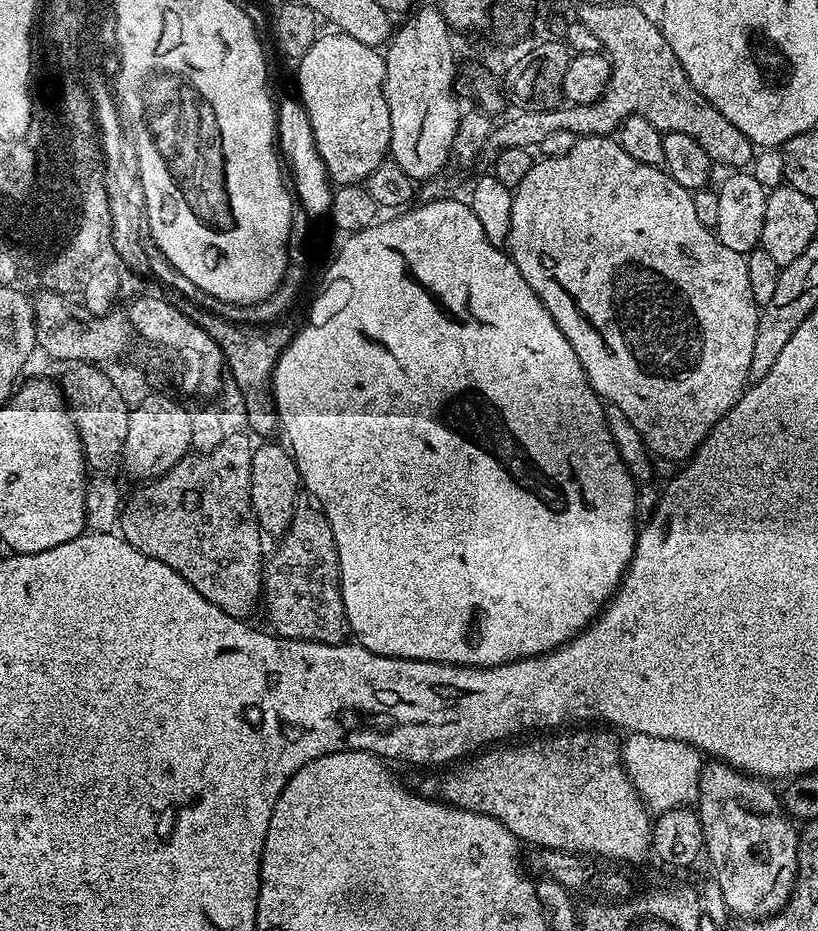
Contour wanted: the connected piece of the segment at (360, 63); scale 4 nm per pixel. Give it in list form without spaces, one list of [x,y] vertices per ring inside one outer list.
[[[336,30],[333,36],[317,35],[314,46],[299,57],[296,68],[296,84],[300,87],[298,99],[308,111],[318,152],[326,170],[337,185],[363,185],[370,174],[385,163],[390,146],[390,106],[384,93],[384,58],[373,45],[358,42]]]

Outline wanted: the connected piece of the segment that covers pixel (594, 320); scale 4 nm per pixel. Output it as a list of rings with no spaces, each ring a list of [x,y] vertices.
[[[582,136],[569,153],[561,156],[544,156],[533,163],[530,174],[512,194],[510,210],[510,234],[506,251],[512,257],[514,266],[530,282],[530,290],[538,294],[542,306],[550,310],[550,318],[566,334],[566,342],[574,346],[578,362],[586,374],[588,384],[600,397],[601,401],[618,406],[646,442],[653,457],[668,459],[673,462],[687,461],[696,453],[696,448],[707,438],[715,424],[740,401],[750,384],[748,367],[754,358],[754,338],[758,334],[761,305],[750,290],[750,270],[745,253],[730,250],[722,246],[715,231],[703,224],[694,211],[694,198],[663,167],[646,166],[638,158],[630,158],[622,150],[619,139],[612,136]]]

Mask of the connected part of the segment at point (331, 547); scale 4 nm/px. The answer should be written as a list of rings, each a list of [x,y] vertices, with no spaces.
[[[301,491],[294,518],[279,537],[276,553],[264,570],[262,612],[268,615],[271,631],[288,640],[313,640],[319,644],[345,643],[346,606],[340,589],[338,550],[334,530],[320,509],[318,498]]]

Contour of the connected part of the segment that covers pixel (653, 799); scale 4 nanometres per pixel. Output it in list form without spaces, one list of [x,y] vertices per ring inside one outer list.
[[[637,732],[631,733],[627,739],[622,744],[624,769],[653,813],[673,812],[676,808],[697,803],[702,756],[694,746],[677,740],[650,738]]]

